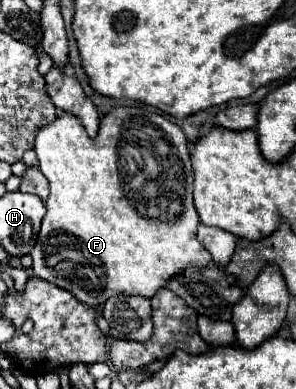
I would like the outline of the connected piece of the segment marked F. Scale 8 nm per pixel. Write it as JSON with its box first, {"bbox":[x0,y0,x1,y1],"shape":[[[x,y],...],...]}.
{"bbox":[31,107,211,307],"shape":[[[117,107],[109,115],[105,115],[101,119],[99,133],[97,133],[95,139],[87,137],[87,133],[85,133],[83,125],[79,125],[79,121],[75,121],[69,113],[63,113],[51,125],[45,125],[37,133],[35,153],[37,153],[37,159],[39,159],[39,169],[49,179],[49,185],[51,185],[51,195],[45,201],[47,215],[43,217],[37,245],[31,251],[33,271],[35,271],[37,277],[41,277],[41,279],[45,279],[45,281],[69,291],[77,301],[85,303],[87,307],[101,307],[101,305],[107,303],[107,299],[117,297],[117,295],[141,295],[141,297],[151,299],[175,275],[181,275],[189,267],[205,269],[211,263],[211,255],[197,241],[199,215],[197,215],[195,205],[193,205],[193,167],[191,167],[191,157],[189,157],[189,147],[187,147],[185,133],[181,131],[181,127],[173,125],[171,121],[161,117],[159,113],[153,113],[147,107]]]}

